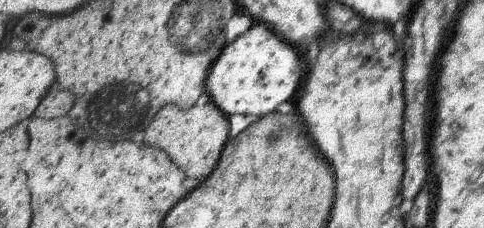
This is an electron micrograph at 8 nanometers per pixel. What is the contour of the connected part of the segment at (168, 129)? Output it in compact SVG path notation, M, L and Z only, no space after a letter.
M207 101L205 105L195 104L189 109L164 105L143 130L143 143L167 153L186 172L188 178L207 179L218 165L229 141L230 121L213 105L213 101Z

